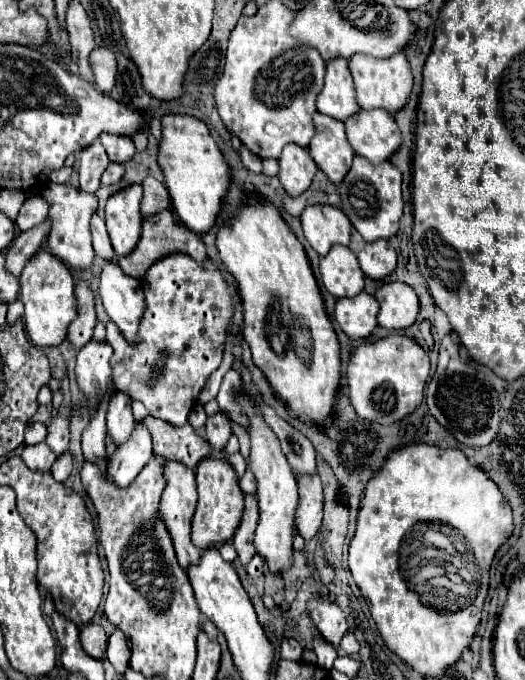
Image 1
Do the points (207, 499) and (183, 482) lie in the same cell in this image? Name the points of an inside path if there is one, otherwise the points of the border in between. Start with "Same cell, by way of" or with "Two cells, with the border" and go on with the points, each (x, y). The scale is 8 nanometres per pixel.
Two cells, with the border (195, 471), (198, 501), (195, 505), (195, 512), (191, 521), (191, 539), (193, 540), (194, 546), (197, 546), (198, 548), (202, 549)

